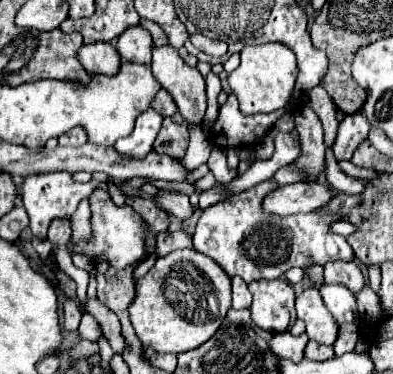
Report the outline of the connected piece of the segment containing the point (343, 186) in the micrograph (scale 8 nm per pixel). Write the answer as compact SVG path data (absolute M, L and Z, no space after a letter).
M327 151L327 185L335 191L335 193L363 193L365 191L365 181L361 179L353 179L347 173L343 173L333 157L333 153Z

